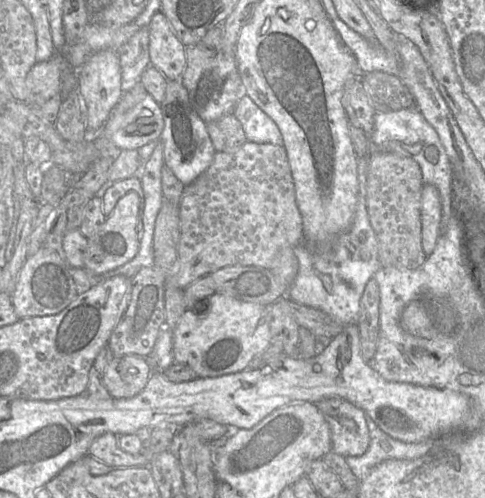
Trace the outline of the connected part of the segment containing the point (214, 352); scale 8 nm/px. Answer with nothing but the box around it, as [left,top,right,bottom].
[172,292,272,377]

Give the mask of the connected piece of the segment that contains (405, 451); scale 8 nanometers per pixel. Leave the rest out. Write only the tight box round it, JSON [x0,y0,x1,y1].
[345,416,443,480]

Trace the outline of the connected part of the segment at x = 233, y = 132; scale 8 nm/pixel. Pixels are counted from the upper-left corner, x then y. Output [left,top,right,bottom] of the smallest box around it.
[206,113,247,152]

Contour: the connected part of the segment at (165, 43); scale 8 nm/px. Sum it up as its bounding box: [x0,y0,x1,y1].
[148,11,186,80]

